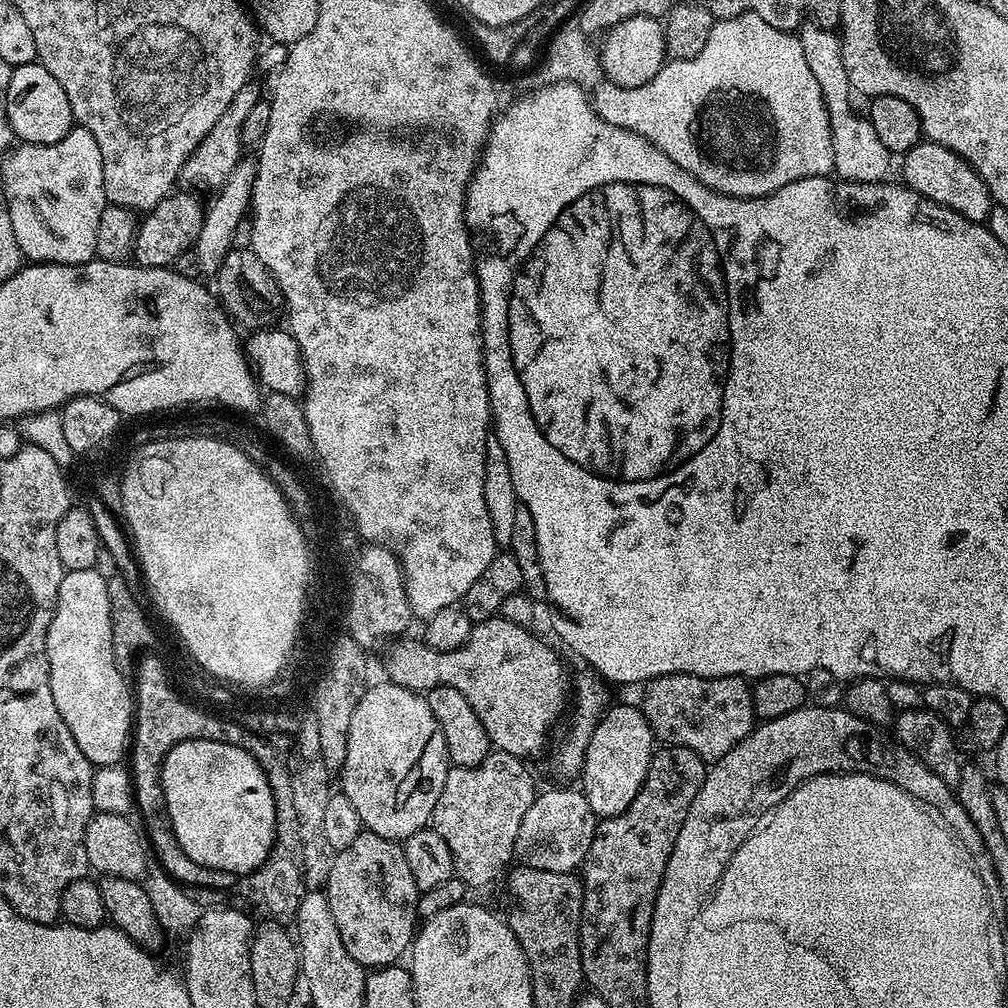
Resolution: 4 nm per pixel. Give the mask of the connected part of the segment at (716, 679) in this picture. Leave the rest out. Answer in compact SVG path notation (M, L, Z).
M675 672L643 685L642 711L652 727L653 737L665 745L694 750L706 762L724 757L742 738L752 733L758 721L752 689L743 676L691 676Z

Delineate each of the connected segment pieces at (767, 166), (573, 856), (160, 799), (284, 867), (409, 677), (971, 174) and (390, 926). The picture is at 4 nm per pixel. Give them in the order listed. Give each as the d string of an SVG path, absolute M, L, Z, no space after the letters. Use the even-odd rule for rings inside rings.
M745 12L743 16L735 16L729 20L716 20L710 30L710 38L706 38L706 46L702 46L702 54L698 54L689 60L669 59L660 67L658 74L650 78L642 86L633 88L623 88L617 84L601 82L590 96L592 107L597 114L606 122L610 122L619 128L630 130L642 138L646 138L666 158L674 158L682 170L686 170L694 178L698 178L700 184L705 184L708 188L713 188L715 192L721 192L727 196L737 196L738 198L758 198L768 196L774 190L782 190L790 182L798 182L802 178L811 176L826 176L834 169L834 146L832 145L832 135L830 134L830 118L826 110L826 102L822 89L818 87L818 78L814 78L810 66L806 63L806 54L802 54L802 42L799 35L792 32L783 32L770 22L762 22L752 12Z
M570 788L541 791L522 818L519 836L515 839L515 857L525 867L552 870L555 873L573 872L583 865L597 823L598 817L590 809L583 791Z
M144 654L139 657L134 668L134 735L130 740L130 771L132 774L132 791L134 804L140 808L140 816L144 819L146 840L150 845L151 855L161 865L164 873L171 876L179 885L194 888L228 888L234 884L234 878L226 870L214 870L210 866L202 866L178 846L178 838L174 838L172 823L168 821L164 811L164 795L162 790L156 792L160 785L160 778L154 778L152 772L142 774L142 754L140 752L154 752L158 750L158 738L168 738L168 712L172 710L170 692L166 688L170 684L169 677L163 676L164 668L156 656ZM136 680L136 684L135 684ZM148 827L148 832L147 828Z
M293 780L270 782L275 806L275 843L266 862L256 872L241 877L234 886L235 892L250 903L266 910L271 919L286 922L293 919L296 909L307 891L304 878L304 843L301 836L301 822L295 812Z
M497 614L488 620L473 623L472 633L468 635L466 642L454 650L443 652L432 648L423 639L400 638L391 645L393 648L388 652L387 679L393 684L410 689L411 692L421 694L427 694L431 688L438 686L450 686L459 690L466 697L466 702L474 706L474 714L482 718L482 726L486 726L486 734L493 749L521 758L536 756L548 740L548 731L559 722L560 715L563 712L565 715L569 707L570 676L568 680L568 672L564 669L559 654L532 632L534 631L515 625Z
M921 142L903 153L902 160L904 160L903 183L913 188L918 195L962 214L962 218L973 220L975 224L984 224L987 221L994 203L990 190L986 182L982 182L980 175L957 152L946 146Z
M361 831L350 846L335 853L328 872L326 895L346 954L365 969L395 964L403 952L405 955L411 949L418 931L416 911L420 908L422 890L414 882L404 849L397 841Z

